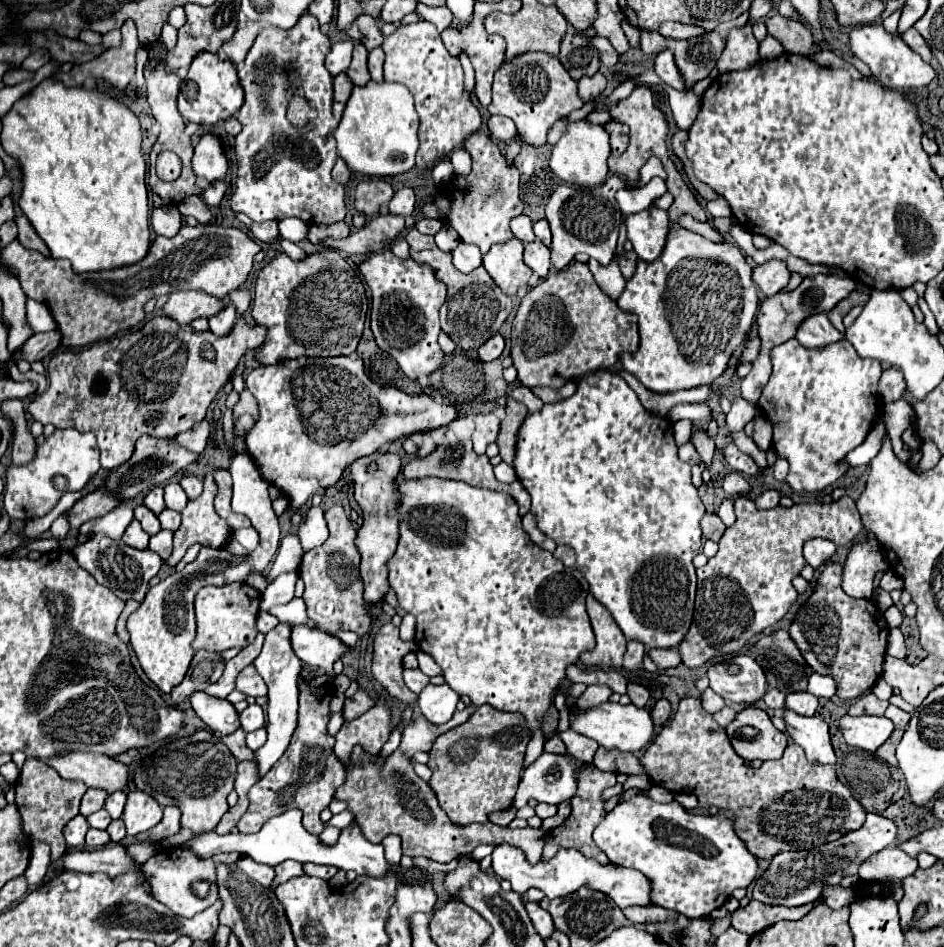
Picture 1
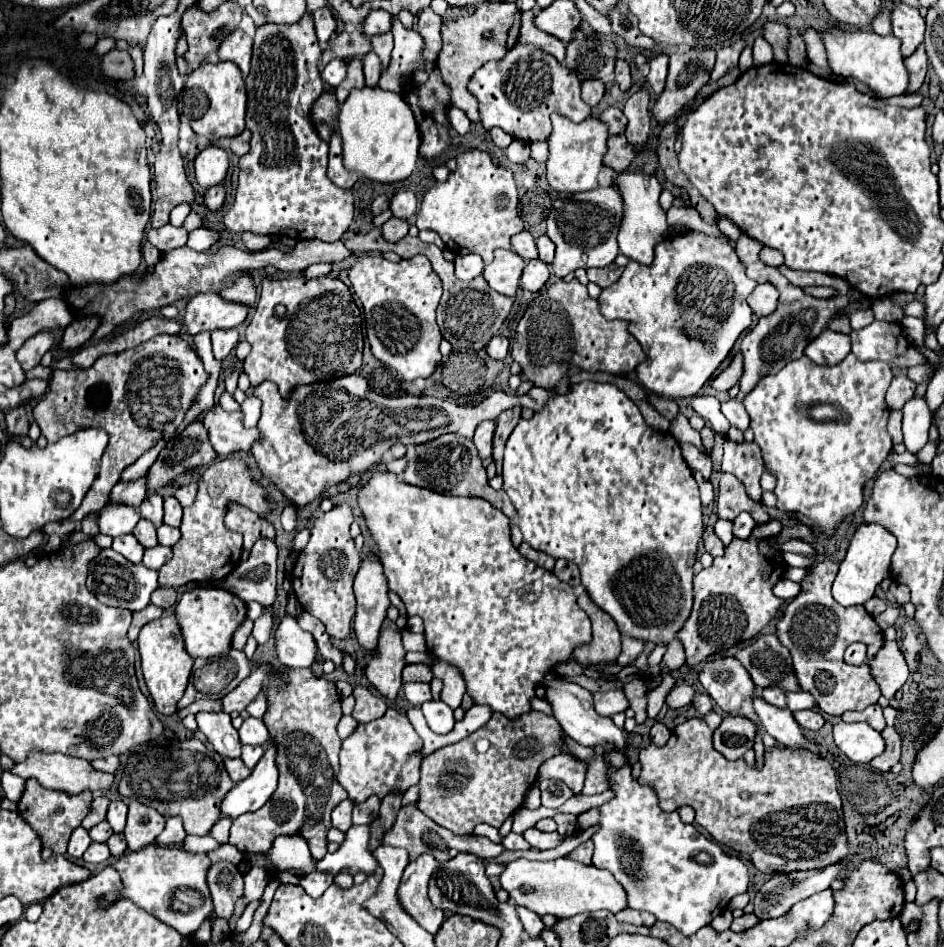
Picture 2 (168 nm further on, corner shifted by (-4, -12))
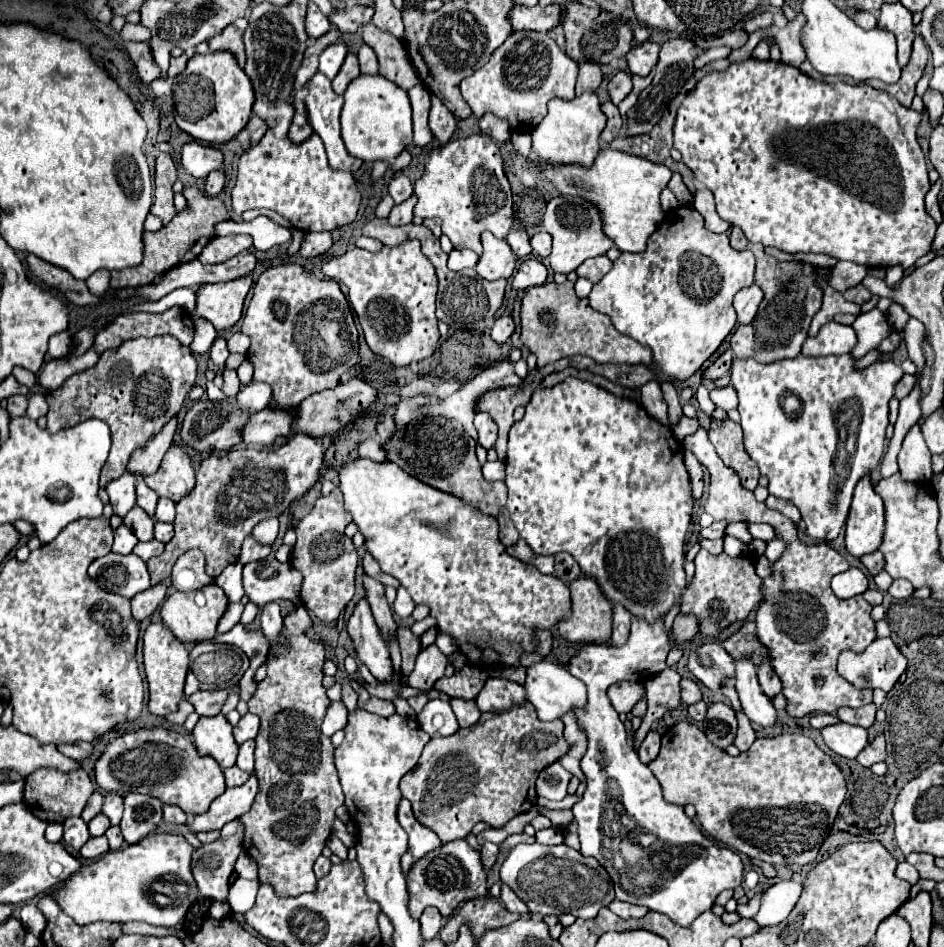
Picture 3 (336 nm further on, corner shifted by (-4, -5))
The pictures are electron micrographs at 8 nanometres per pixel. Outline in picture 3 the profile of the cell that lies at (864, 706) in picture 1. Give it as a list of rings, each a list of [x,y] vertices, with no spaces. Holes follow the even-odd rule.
[[[871,702],[871,704],[865,704],[861,708],[841,708],[837,712],[837,716],[841,722],[859,724],[863,728],[869,728],[875,722],[875,712],[877,712],[877,706]]]

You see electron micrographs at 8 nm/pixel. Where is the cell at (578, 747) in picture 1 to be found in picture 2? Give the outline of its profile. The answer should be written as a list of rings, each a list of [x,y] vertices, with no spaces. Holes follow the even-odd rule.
[[[567,751],[547,759],[539,769],[539,781],[541,779],[561,779],[573,793],[581,793],[583,781],[585,781],[585,763],[569,755]]]

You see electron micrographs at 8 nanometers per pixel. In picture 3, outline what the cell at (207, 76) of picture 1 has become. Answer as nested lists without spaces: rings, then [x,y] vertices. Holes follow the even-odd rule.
[[[231,52],[197,54],[187,62],[187,68],[177,76],[173,86],[175,96],[175,120],[183,132],[195,140],[223,144],[241,132],[251,116],[253,88],[247,74],[237,66]],[[207,82],[213,84],[213,92],[207,92]]]

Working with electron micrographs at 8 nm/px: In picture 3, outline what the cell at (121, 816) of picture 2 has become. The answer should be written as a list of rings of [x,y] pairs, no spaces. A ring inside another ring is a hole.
[[[107,794],[105,804],[103,804],[103,814],[111,820],[113,826],[117,826],[121,822],[121,814],[123,814],[123,796]]]

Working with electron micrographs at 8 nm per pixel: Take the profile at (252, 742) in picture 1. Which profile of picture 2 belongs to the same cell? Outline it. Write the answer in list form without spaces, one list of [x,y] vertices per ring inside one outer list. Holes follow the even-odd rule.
[[[245,745],[245,747],[243,747],[241,761],[243,761],[249,769],[253,769],[261,757],[263,757],[263,747],[253,747],[253,745]]]

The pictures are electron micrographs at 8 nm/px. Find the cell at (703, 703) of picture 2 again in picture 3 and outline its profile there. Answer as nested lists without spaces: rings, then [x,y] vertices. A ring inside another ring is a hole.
[[[683,678],[683,680],[681,680],[681,700],[683,700],[685,704],[697,704],[701,698],[703,698],[703,694],[701,694],[699,686],[697,686],[693,680]]]

